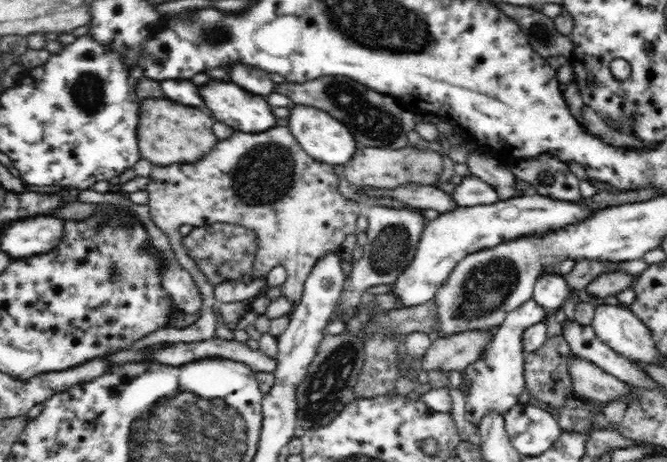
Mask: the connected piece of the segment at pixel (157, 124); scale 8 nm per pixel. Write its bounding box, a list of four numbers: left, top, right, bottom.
[140,100,214,164]

